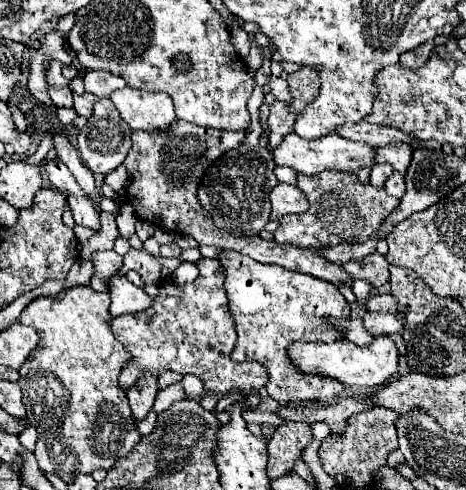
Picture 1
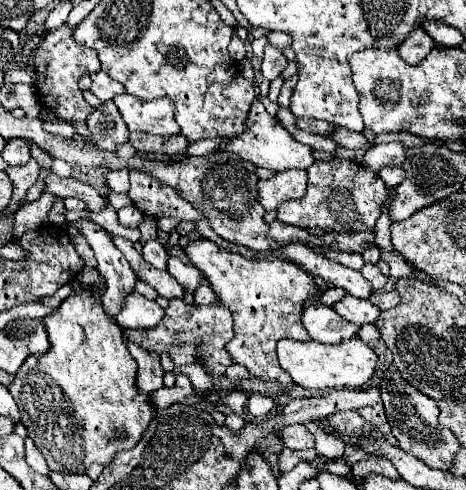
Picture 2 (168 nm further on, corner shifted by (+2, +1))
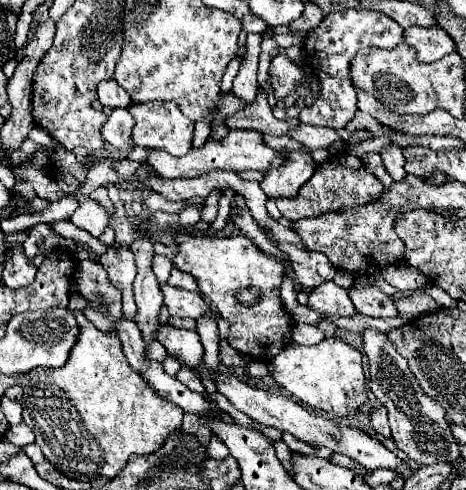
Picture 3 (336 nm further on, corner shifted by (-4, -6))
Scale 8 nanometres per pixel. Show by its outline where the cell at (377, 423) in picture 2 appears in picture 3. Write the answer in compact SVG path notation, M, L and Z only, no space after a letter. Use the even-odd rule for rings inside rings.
M380 407L380 409L376 409L376 411L372 411L372 413L370 413L370 423L372 423L372 427L374 427L374 431L376 431L376 433L384 435L386 439L390 439L388 413L384 411L384 407Z

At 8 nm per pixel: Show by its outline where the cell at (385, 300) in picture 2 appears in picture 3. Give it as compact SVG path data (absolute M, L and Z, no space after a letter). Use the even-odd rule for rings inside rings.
M416 291L416 293L410 293L410 295L398 297L396 303L398 303L396 307L402 311L400 317L408 317L408 319L418 319L420 315L428 315L428 313L438 309L436 301L424 291Z

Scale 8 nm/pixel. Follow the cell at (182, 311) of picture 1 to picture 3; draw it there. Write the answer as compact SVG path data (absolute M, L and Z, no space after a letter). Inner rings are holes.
M226 339L220 341L220 361L226 365L226 367L244 367L246 361L238 355L236 349L232 349Z

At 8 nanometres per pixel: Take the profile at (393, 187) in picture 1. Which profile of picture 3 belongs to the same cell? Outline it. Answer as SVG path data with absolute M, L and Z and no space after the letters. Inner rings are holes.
M388 145L380 151L384 167L388 169L388 173L392 175L394 181L402 181L406 177L404 171L404 157L402 157L402 149L398 145Z

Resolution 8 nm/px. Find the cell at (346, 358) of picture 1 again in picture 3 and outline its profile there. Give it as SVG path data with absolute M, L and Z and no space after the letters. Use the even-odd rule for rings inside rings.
M324 339L318 345L302 347L288 343L276 359L268 361L268 371L278 385L282 385L294 399L302 401L314 411L326 413L332 419L356 415L368 403L368 389L362 369L362 355L340 339Z

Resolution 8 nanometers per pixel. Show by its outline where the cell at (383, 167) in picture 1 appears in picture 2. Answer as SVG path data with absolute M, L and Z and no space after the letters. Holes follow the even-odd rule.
M390 142L390 144L378 144L374 148L370 148L364 154L362 166L370 172L380 172L382 166L402 166L404 162L404 146L398 142Z

